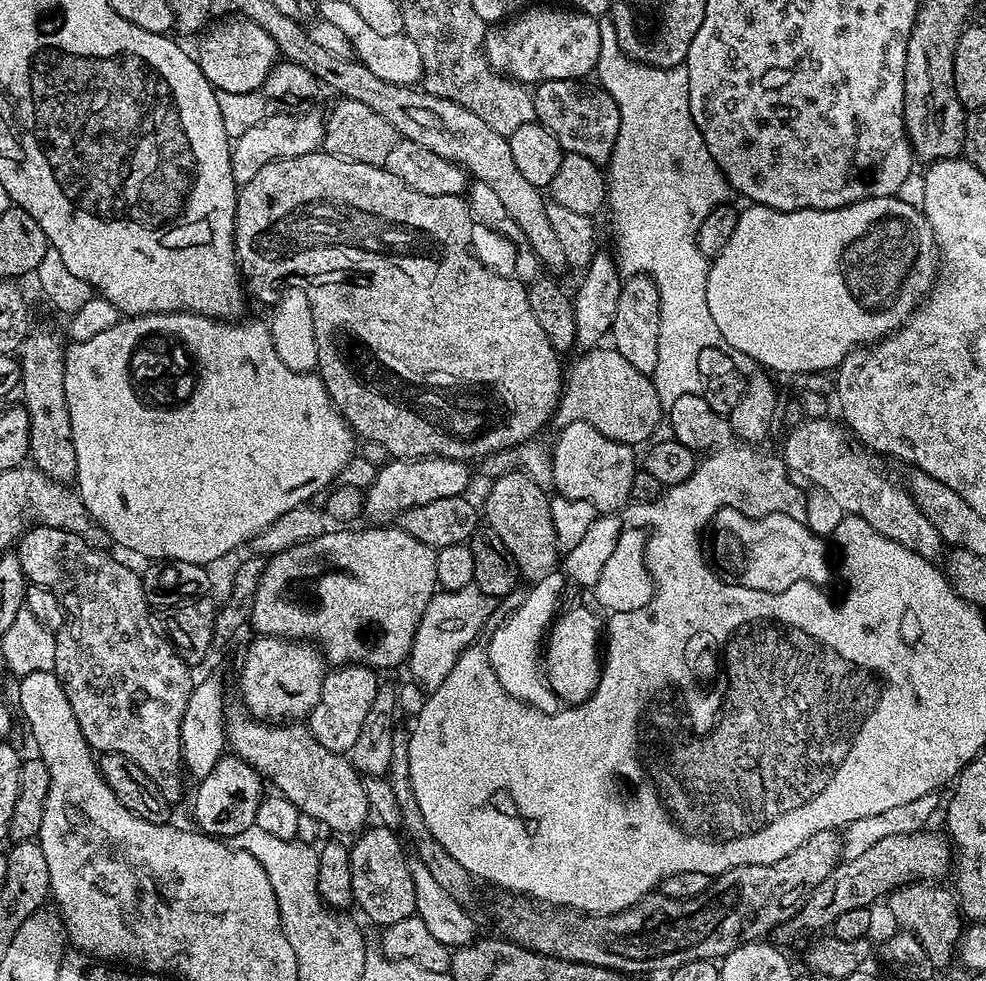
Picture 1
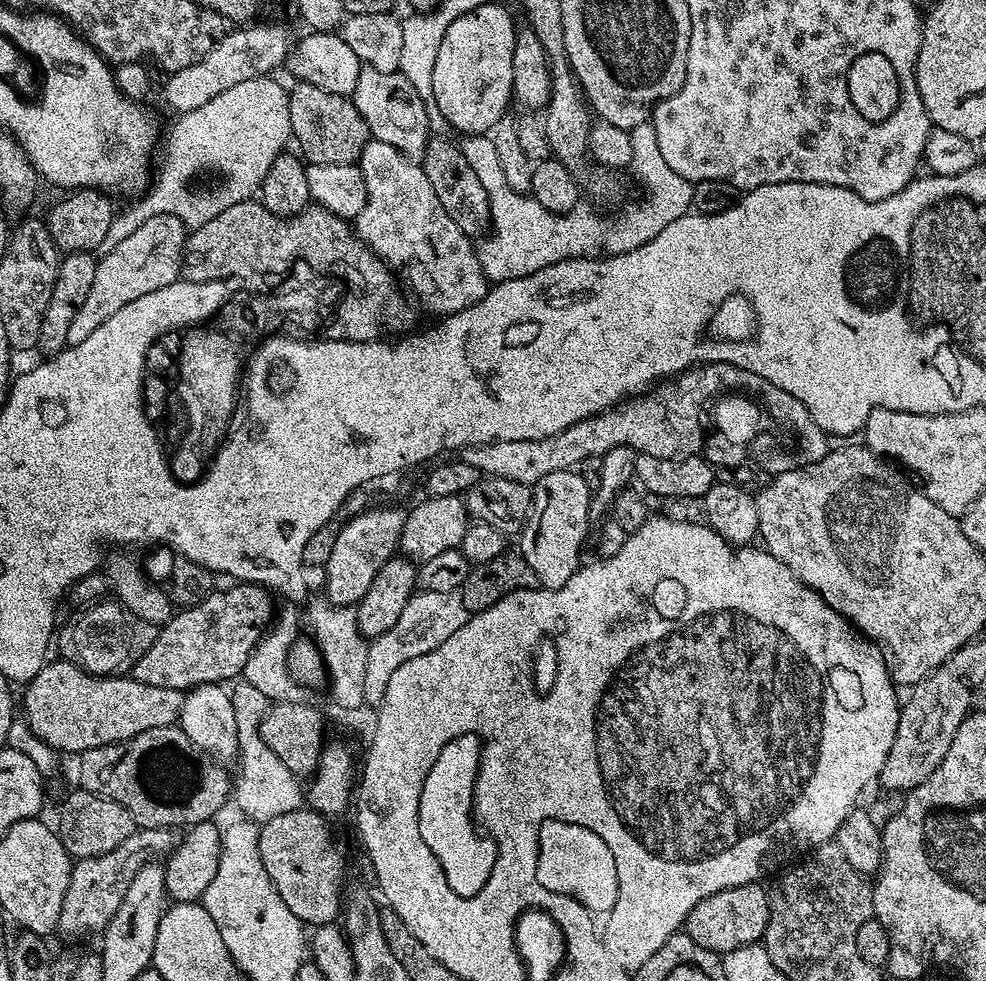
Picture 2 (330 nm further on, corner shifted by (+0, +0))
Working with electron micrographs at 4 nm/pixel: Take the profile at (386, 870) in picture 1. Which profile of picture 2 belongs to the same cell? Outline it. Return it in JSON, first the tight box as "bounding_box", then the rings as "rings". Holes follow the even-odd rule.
{"bounding_box":[258,806,344,926],"rings":[[[301,806],[290,814],[278,814],[278,818],[270,818],[259,825],[258,854],[262,854],[262,864],[266,866],[276,893],[282,898],[282,902],[286,902],[286,910],[290,910],[290,914],[294,914],[294,918],[298,918],[305,926],[331,924],[342,912],[340,879],[344,876],[344,856],[340,853],[328,824],[331,823],[319,812],[313,812],[311,807]]]}

